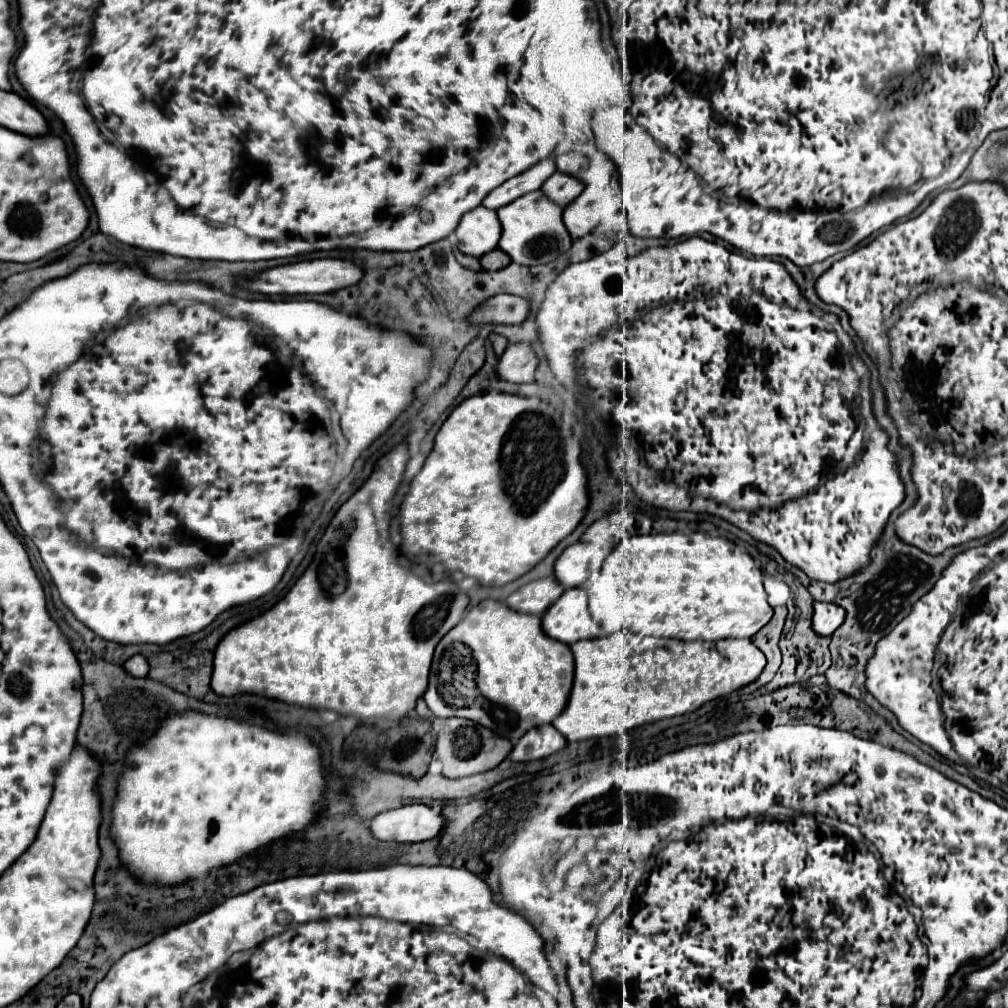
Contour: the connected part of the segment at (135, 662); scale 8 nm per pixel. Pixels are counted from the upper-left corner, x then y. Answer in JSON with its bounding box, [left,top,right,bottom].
[125,654,149,678]

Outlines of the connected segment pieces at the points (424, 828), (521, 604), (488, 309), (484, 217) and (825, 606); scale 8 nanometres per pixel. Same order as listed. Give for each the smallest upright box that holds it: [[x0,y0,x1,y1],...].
[[369,804,443,842],[505,578,563,616],[471,294,529,324],[455,206,501,258],[813,602,845,636]]

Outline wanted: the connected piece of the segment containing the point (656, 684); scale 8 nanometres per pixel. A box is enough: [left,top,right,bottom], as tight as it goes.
[553,630,767,742]

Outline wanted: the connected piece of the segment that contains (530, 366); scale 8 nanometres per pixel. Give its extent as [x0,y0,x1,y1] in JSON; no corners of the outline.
[497,344,537,384]

